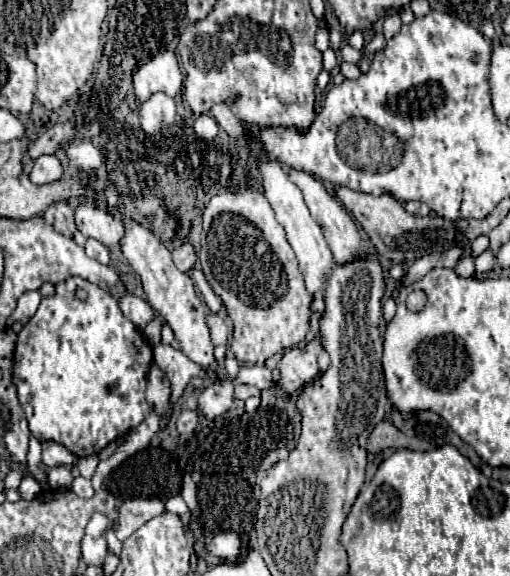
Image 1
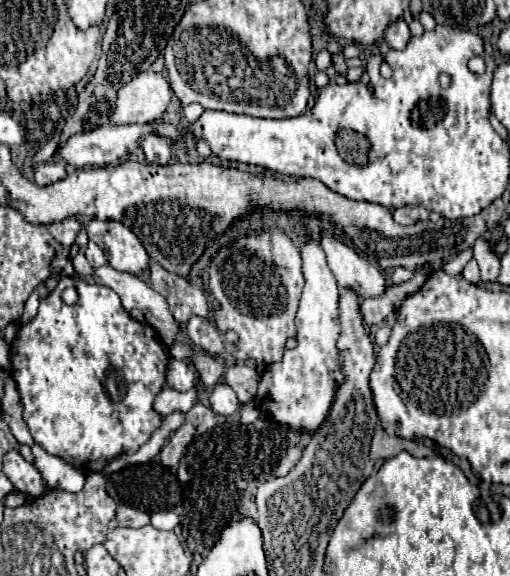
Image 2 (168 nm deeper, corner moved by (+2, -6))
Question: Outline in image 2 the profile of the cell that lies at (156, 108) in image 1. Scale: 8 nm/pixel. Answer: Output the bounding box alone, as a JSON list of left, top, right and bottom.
[142,136,170,164]

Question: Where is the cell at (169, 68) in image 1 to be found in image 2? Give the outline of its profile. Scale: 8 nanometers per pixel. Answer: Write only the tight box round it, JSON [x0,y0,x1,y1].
[114,72,170,124]

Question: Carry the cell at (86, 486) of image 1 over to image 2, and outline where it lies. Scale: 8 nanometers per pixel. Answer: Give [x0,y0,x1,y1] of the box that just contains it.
[32,444,84,492]

